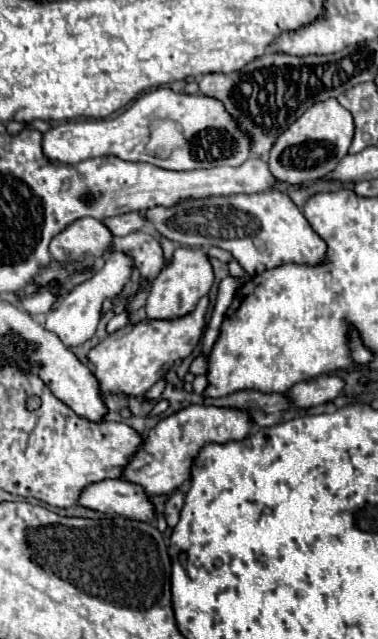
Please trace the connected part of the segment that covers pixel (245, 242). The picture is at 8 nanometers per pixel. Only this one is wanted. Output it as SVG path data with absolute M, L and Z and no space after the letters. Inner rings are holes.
M259 193L259 195L227 195L209 197L205 201L181 201L173 209L149 209L145 217L155 225L163 237L187 247L221 247L239 261L249 273L263 273L287 263L319 265L325 259L327 243L313 231L309 221L287 197L287 193ZM255 239L263 241L263 249L255 247Z

